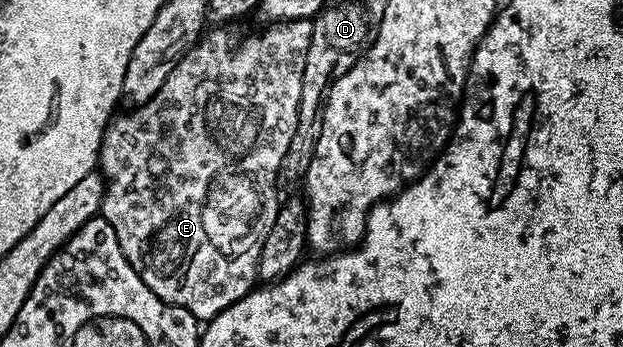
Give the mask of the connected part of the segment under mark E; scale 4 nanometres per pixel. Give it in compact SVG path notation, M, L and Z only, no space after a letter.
M291 19L285 23L273 23L265 28L261 35L252 35L241 43L236 43L235 37L228 29L212 29L212 32L209 30L201 34L200 40L176 62L170 77L166 77L162 89L158 89L158 93L154 93L150 101L139 104L129 115L117 114L109 122L100 146L98 171L103 175L105 182L104 200L100 206L102 218L114 229L126 261L130 261L138 277L142 277L146 286L163 303L173 303L175 307L186 309L198 321L212 319L218 313L222 313L222 309L234 305L253 290L257 282L258 253L262 253L262 245L266 245L266 233L270 233L270 225L274 225L274 217L278 210L276 183L278 184L280 166L286 157L286 149L290 149L294 129L298 129L302 73L306 65L306 53L310 49L312 19Z

